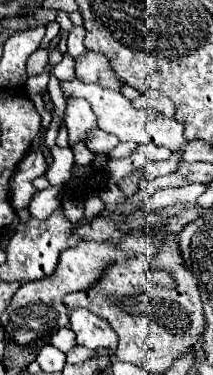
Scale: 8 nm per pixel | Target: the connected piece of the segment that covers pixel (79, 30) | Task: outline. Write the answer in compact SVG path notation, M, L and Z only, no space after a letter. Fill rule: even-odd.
M73 27L73 31L67 37L67 55L71 55L73 59L79 59L79 55L87 53L87 47L83 45L83 37L85 37L83 27Z

